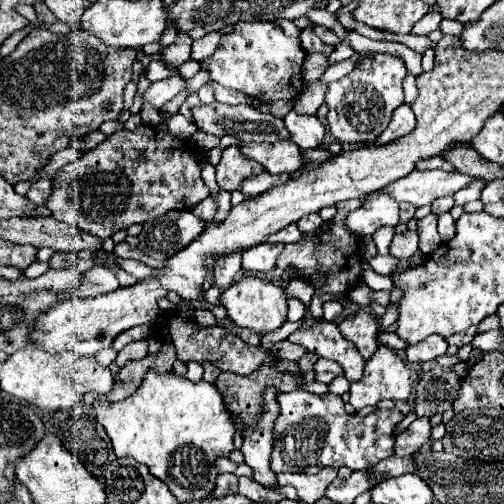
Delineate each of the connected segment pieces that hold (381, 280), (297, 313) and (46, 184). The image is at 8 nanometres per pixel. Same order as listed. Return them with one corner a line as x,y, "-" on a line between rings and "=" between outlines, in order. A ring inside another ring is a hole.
362,261
362,279
364,283
374,291
391,291
394,283
389,276
382,276
373,271
367,261
=
288,299
288,321
300,321
304,317
304,305
298,299
=
38,181
30,187
30,191
26,193
26,197
34,203
34,205
46,205
48,197
50,197
50,187
52,181

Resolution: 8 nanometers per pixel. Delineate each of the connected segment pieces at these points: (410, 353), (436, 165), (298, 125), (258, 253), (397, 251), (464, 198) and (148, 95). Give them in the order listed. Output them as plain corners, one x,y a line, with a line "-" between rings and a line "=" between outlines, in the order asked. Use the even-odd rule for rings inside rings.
430,335
418,345
408,345
406,347
406,359
410,363
420,363
420,361
432,361
438,355
444,355
448,349
448,343
444,337
=
428,157
428,159
420,159
418,163
416,163
416,169
420,169
420,171
430,171
430,169
444,169
444,171
448,171
448,169
454,169
454,167
450,167
448,165
448,161
444,161
442,157
=
290,109
284,115
284,125
290,131
290,141
294,141
302,149
318,147
324,139
324,131
326,131
318,117
302,115
302,113
296,113
294,109
=
270,243
270,245
256,245
256,249
248,249
242,253
242,269
246,271
272,271
276,267
276,257
284,251
284,243
=
412,231
394,235
390,245
390,255
396,259
408,259
418,251
418,235
=
482,180
471,183
464,189
456,192
454,200
456,205
464,206
468,202
479,199
482,189
485,187
485,182
=
180,75
166,77
162,81
154,81
142,95
144,103
150,103
152,107
160,109
164,103
168,103
178,91
184,89
184,79

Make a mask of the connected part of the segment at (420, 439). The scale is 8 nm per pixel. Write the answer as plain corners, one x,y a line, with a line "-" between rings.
418,417
416,421
410,423
410,427
406,431
402,431
396,437
396,445
394,445
394,453
400,457
412,455
416,453
426,441
430,439
430,419
428,417

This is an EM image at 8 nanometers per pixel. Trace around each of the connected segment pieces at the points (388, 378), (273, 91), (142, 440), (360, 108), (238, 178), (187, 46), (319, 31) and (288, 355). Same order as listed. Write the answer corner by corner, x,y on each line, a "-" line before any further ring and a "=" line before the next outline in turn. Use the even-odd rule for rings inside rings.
380,345
376,349
376,353
366,361
362,379
352,383
352,387
350,387
350,405
358,411
362,407
376,405
382,399
392,399
392,401
396,401
396,399
408,399
416,381
418,381
418,371
410,369
390,347
=
238,23
236,33
224,35
216,53
210,59
200,61
200,69
208,71
212,81
250,97
262,101
290,101
304,89
300,73
304,57
300,39
286,37
276,23
=
150,369
146,371
142,385
130,397
118,403
94,401
94,409
96,409
98,423
106,429
112,441
116,457
132,457
148,465
154,477
164,481
180,503
190,501
190,499
202,499
216,487
214,461
216,457
230,455
236,427
232,425
230,413
224,407
222,395
212,383
206,383
206,381
190,383
186,377
180,377
174,371
156,373
=
364,53
364,59
360,59
356,63
356,67
342,79
334,81
328,85
326,91
326,99
324,103
330,107
328,111
328,127
332,131
332,135
338,141
348,141
348,143
368,143
380,137
380,133
388,127
392,111
396,107
400,107
404,103
404,93
402,93
402,81
406,77
406,65
404,59
398,55
390,55
390,53
=
234,145
222,151
222,159
216,165
216,181
226,191
240,189
242,181
256,177
260,173
264,173
264,165
240,157
240,151
=
178,33
176,41
168,47
162,49
162,55
168,63
172,65
182,65
184,61
190,59
190,53
192,53
192,37
188,37
188,33
=
316,25
314,27
314,35
318,35
322,39
322,43
326,43
326,45
338,45
340,43
340,39
336,37
336,33
332,29
328,29
328,27
=
288,340
277,342
271,349
272,353
279,359
298,361
302,355
309,351
299,344
293,344

